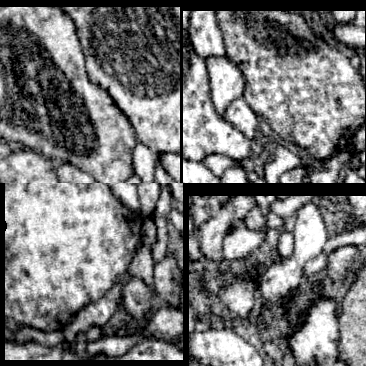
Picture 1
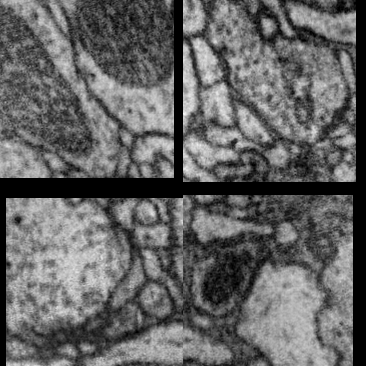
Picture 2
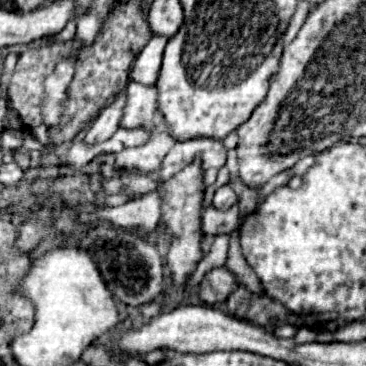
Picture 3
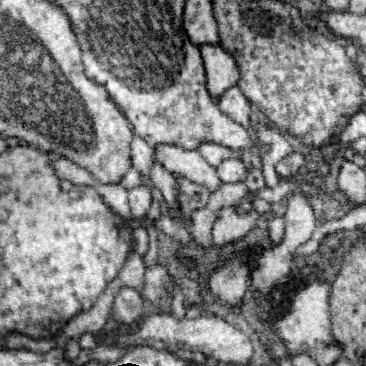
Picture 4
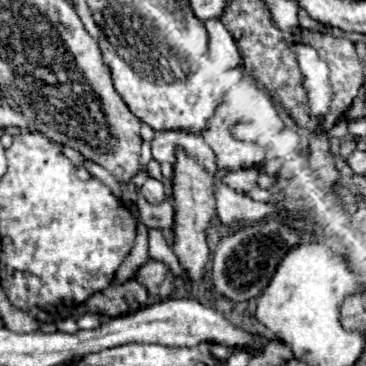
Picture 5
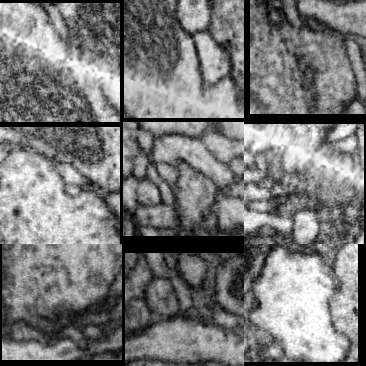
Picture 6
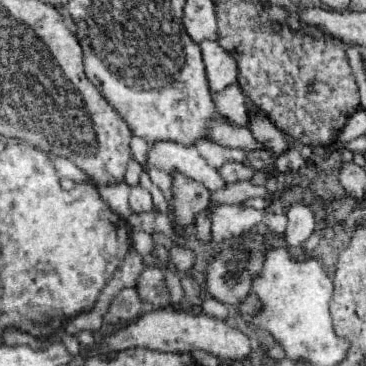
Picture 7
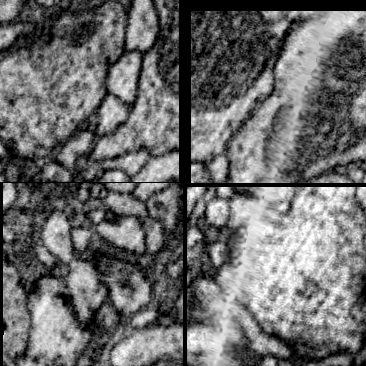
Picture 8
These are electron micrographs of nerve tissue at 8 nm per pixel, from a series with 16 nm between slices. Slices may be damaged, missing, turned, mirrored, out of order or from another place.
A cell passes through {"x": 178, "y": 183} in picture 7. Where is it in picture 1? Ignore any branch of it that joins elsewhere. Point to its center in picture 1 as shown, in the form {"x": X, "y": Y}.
{"x": 203, "y": 209}

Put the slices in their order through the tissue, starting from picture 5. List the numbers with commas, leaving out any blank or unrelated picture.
5, 3, 2, 6, 7, 8, 4, 1

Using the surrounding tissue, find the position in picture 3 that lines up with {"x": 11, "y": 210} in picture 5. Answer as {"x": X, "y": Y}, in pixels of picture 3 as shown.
{"x": 365, "y": 220}

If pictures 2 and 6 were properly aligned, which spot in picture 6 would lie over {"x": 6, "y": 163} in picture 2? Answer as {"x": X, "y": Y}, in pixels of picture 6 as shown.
{"x": 20, "y": 174}

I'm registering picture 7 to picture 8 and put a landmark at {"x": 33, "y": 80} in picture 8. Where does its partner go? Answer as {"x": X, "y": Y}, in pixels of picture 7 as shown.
{"x": 310, "y": 68}

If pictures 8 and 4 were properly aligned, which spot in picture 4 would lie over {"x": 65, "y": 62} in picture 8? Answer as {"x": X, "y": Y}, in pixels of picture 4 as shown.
{"x": 277, "y": 51}

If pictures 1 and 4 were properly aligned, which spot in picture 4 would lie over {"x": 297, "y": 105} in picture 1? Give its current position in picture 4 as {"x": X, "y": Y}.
{"x": 292, "y": 94}

